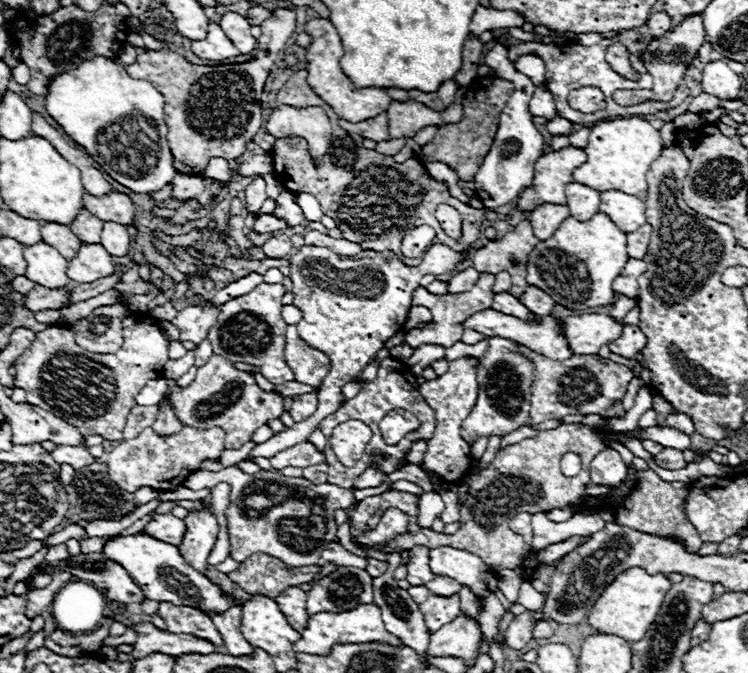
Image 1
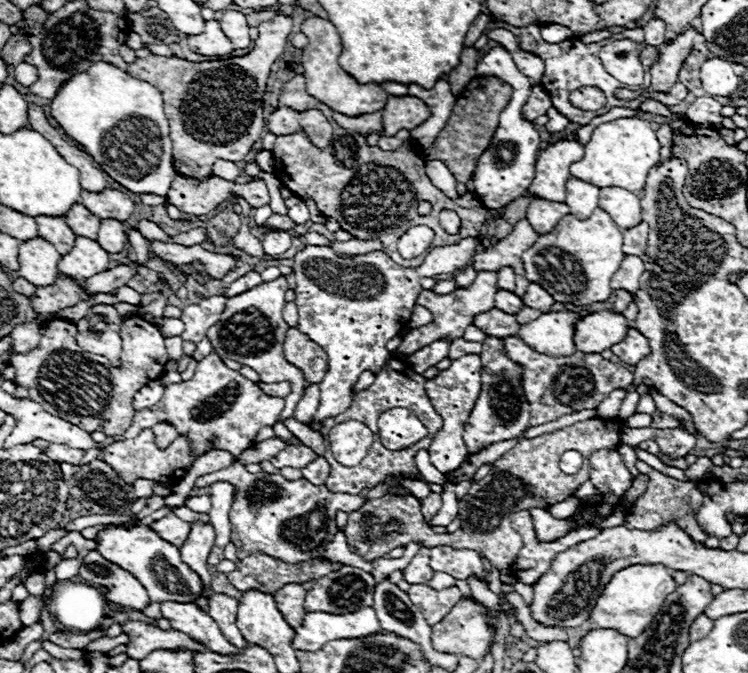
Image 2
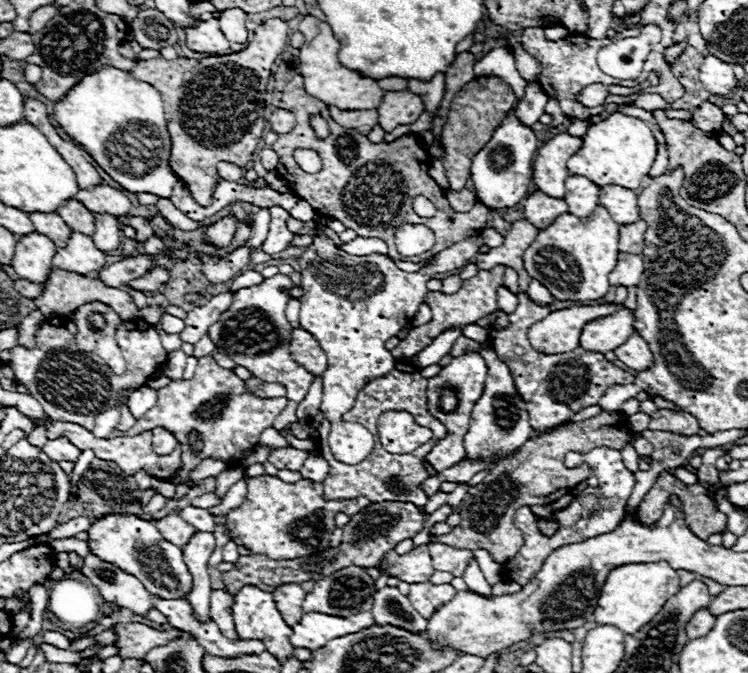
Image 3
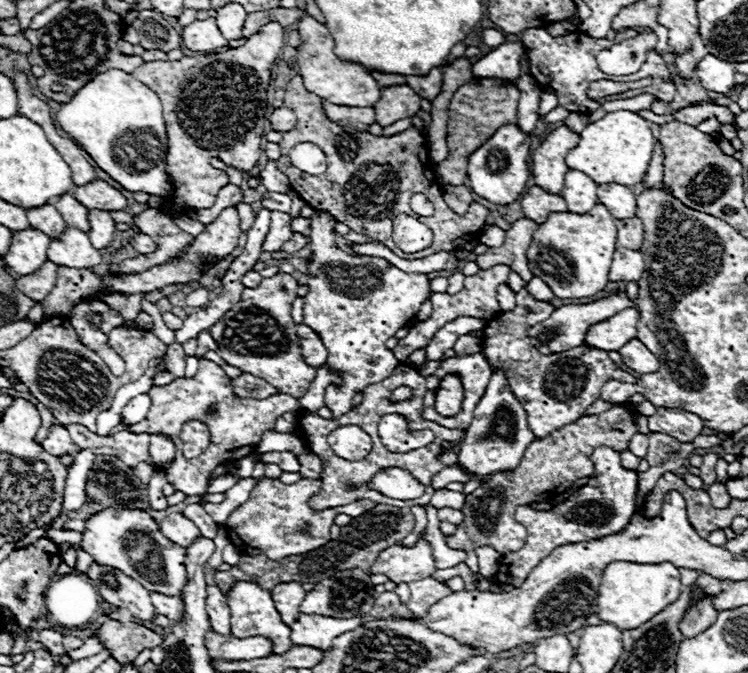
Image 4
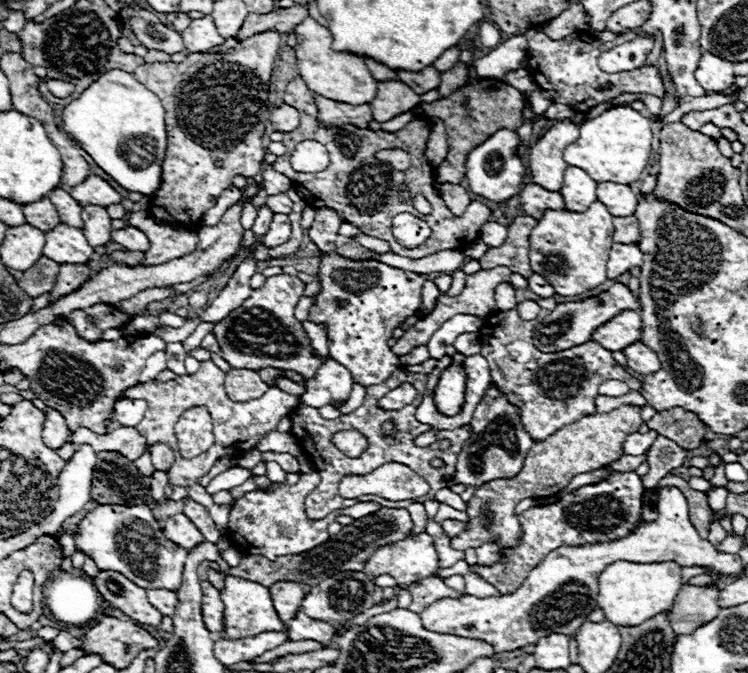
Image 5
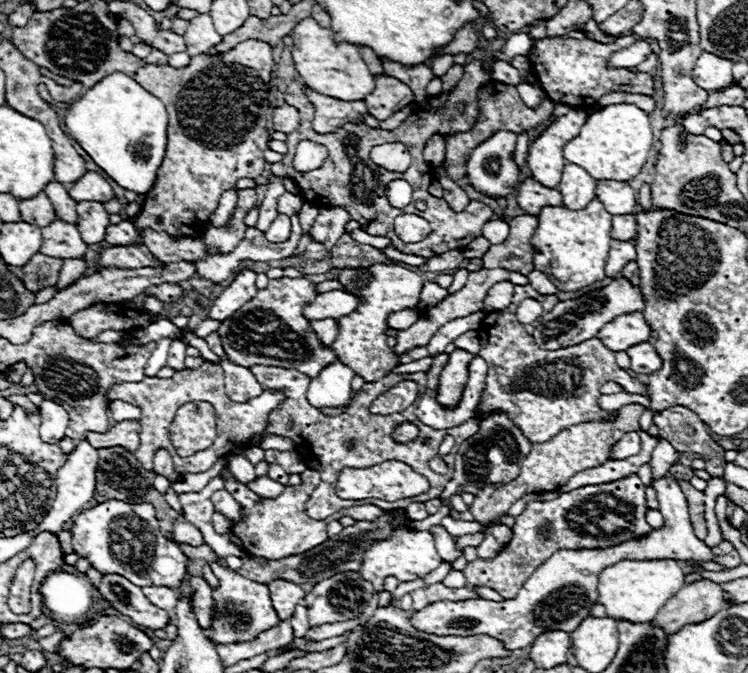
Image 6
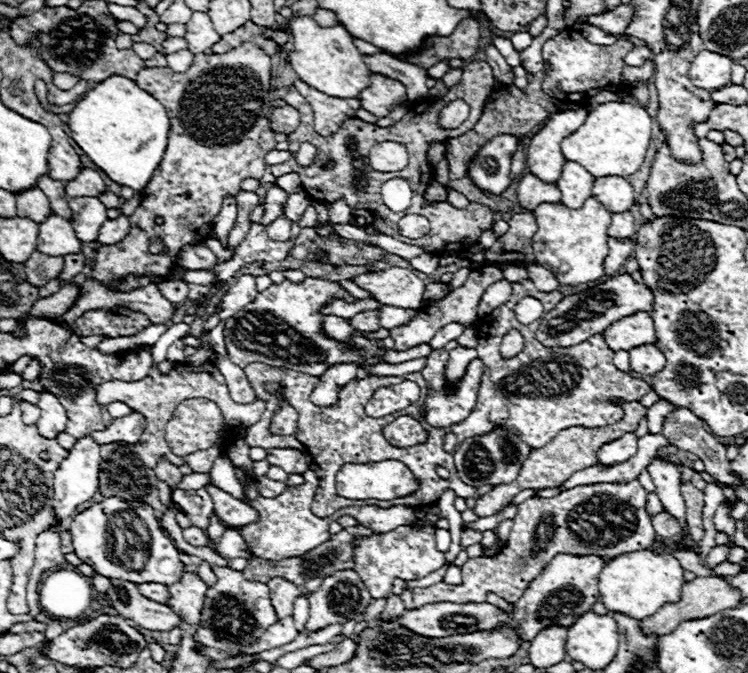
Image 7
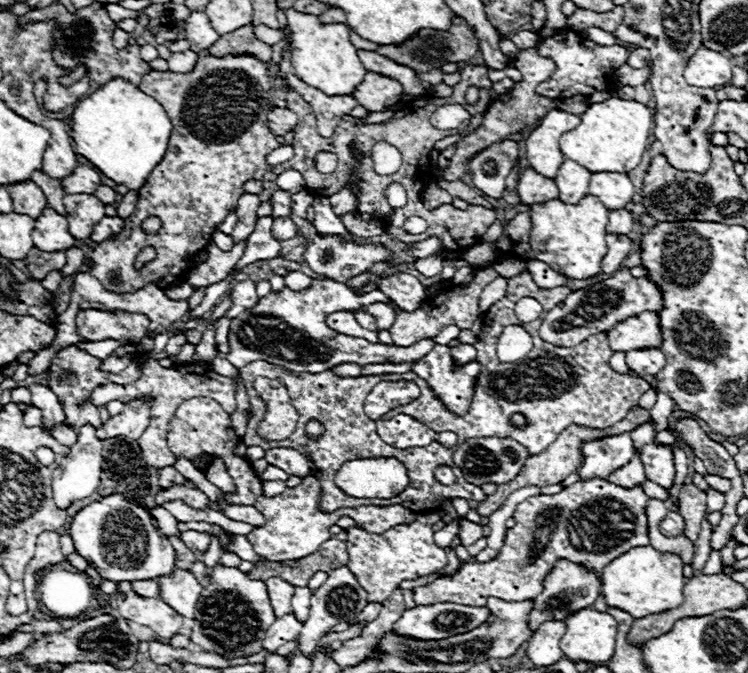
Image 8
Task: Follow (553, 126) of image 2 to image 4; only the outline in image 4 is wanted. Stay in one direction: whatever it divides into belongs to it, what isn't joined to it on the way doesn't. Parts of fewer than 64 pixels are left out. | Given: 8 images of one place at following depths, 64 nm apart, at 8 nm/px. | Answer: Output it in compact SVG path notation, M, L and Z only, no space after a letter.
M540 94L540 106L538 106L538 114L540 116L546 116L552 108L558 106L558 100L554 96L548 96L548 94Z

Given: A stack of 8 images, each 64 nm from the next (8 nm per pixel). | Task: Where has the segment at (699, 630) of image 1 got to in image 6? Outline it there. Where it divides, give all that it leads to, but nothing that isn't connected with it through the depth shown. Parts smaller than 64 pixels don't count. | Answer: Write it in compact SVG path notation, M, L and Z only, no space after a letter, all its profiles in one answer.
M700 580L692 584L684 584L678 596L668 600L664 608L650 620L650 626L660 626L664 632L678 632L684 624L696 624L700 620L712 618L722 608L732 606L724 598L724 590L720 584L712 580Z

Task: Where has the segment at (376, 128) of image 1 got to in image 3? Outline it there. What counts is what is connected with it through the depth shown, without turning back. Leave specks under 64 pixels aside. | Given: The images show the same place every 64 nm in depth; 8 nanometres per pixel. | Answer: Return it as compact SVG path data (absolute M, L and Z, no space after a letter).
M328 106L330 116L344 128L354 128L360 134L368 134L378 124L376 110L340 110L336 106Z

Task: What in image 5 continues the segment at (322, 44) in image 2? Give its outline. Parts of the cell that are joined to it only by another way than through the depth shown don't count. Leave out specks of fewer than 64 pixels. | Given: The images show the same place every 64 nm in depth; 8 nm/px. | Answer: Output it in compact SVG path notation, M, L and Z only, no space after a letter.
M314 18L302 20L294 34L298 38L298 44L294 46L296 62L302 80L308 84L308 88L324 98L332 98L346 104L368 104L376 96L376 80L368 72L364 60L352 52L334 52L332 50L332 34L328 28L320 26Z

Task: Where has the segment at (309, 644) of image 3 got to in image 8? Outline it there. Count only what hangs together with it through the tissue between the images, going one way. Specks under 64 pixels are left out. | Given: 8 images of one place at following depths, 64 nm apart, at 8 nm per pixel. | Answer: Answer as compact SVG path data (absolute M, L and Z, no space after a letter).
M294 586L292 608L294 608L294 614L296 614L296 618L300 622L304 622L308 618L308 610L310 610L310 588L306 588L306 586Z

